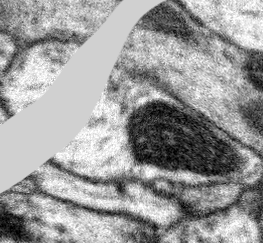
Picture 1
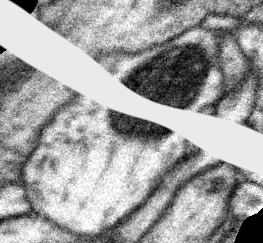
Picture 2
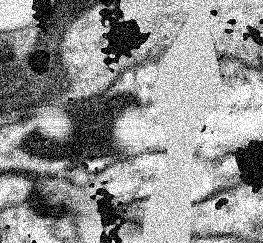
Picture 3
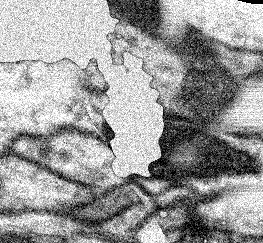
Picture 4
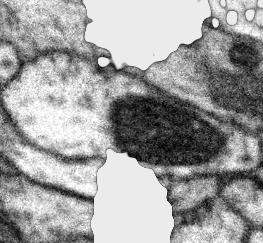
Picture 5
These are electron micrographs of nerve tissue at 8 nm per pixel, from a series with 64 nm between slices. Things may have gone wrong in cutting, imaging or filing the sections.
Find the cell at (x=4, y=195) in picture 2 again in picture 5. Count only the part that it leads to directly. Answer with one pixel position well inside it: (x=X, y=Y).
(x=2, y=65)

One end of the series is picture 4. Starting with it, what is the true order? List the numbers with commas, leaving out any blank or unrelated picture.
4, 3, 5, 1, 2

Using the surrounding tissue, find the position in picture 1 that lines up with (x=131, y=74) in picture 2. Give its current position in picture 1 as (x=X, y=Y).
(x=166, y=104)

